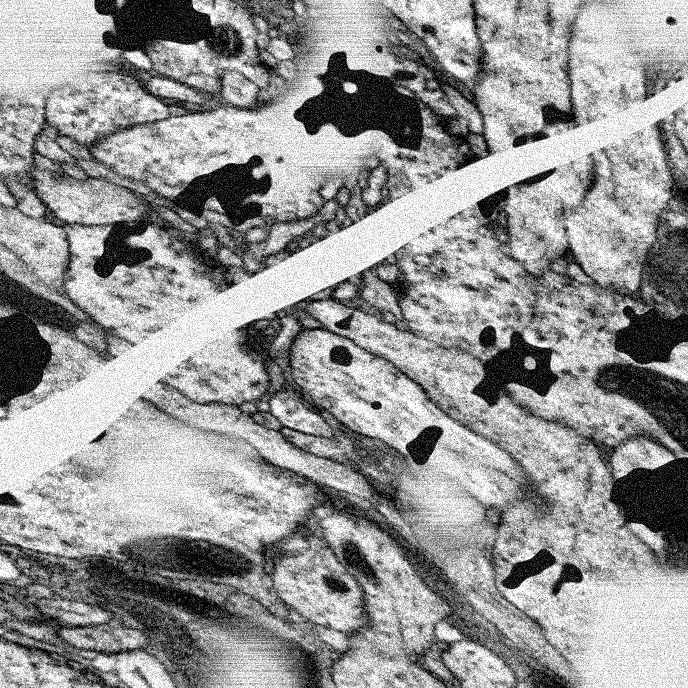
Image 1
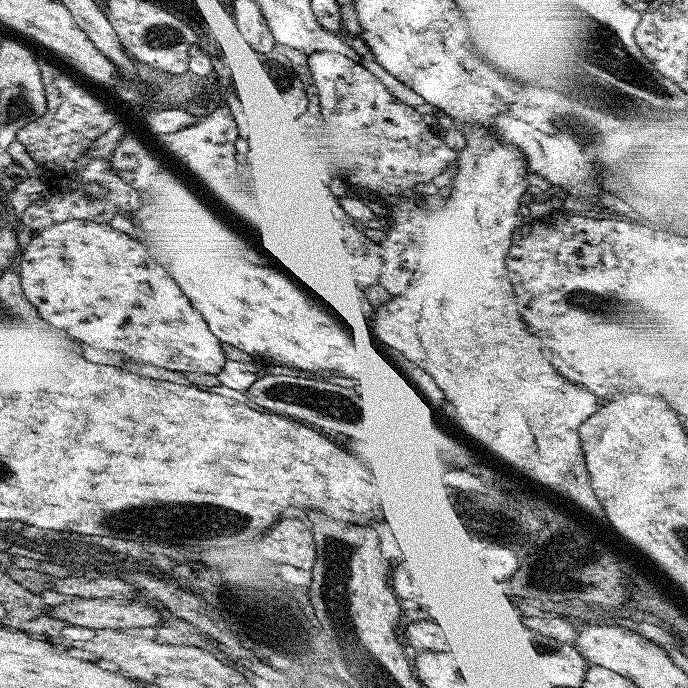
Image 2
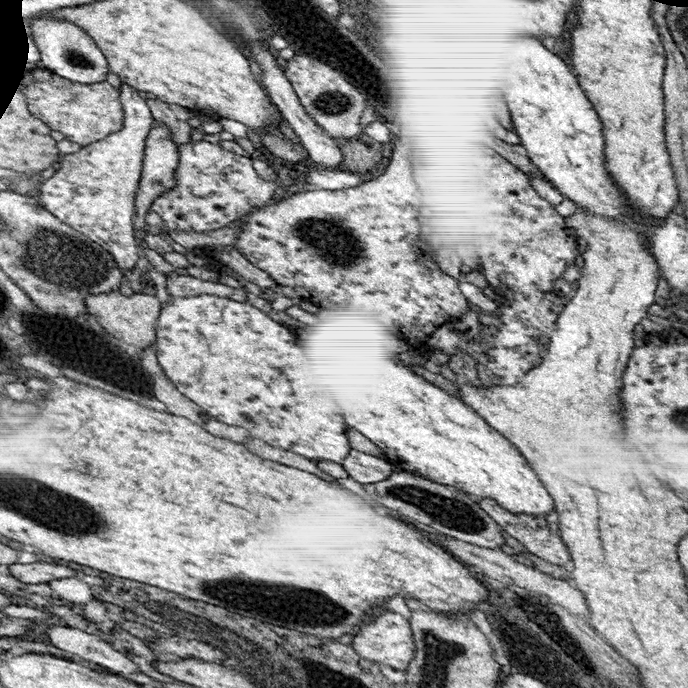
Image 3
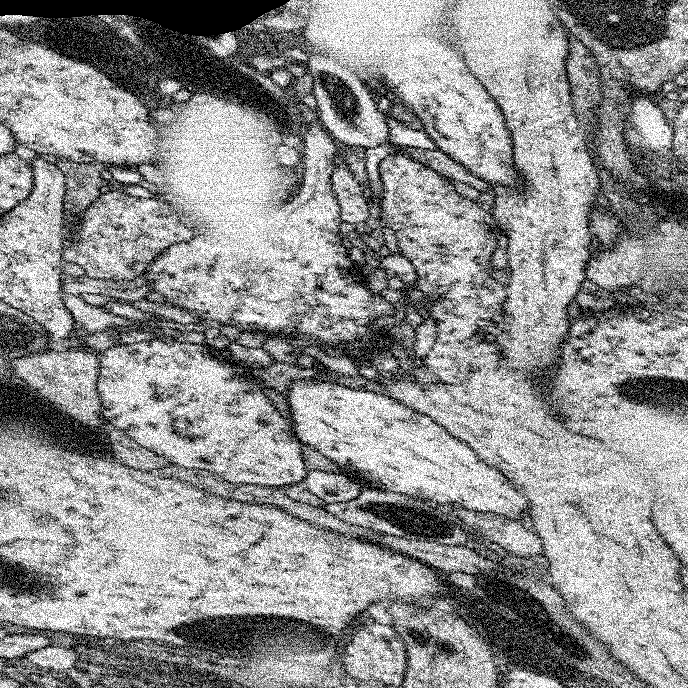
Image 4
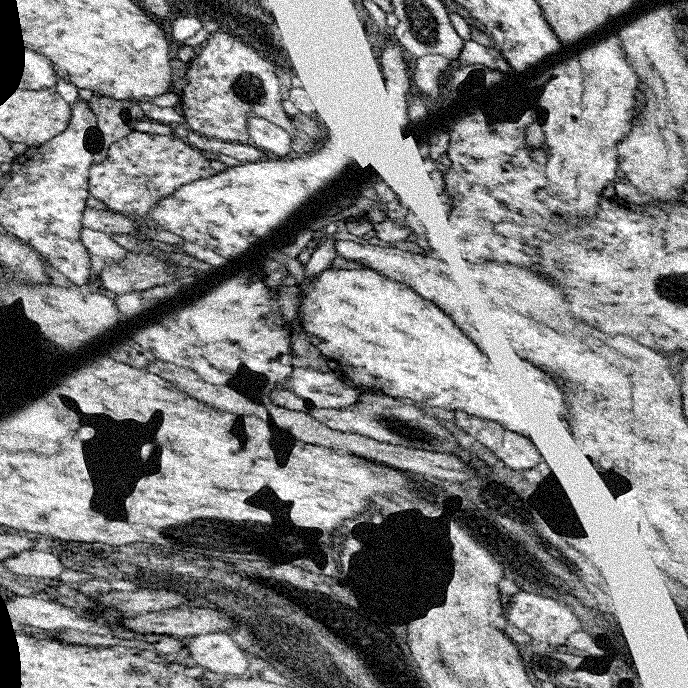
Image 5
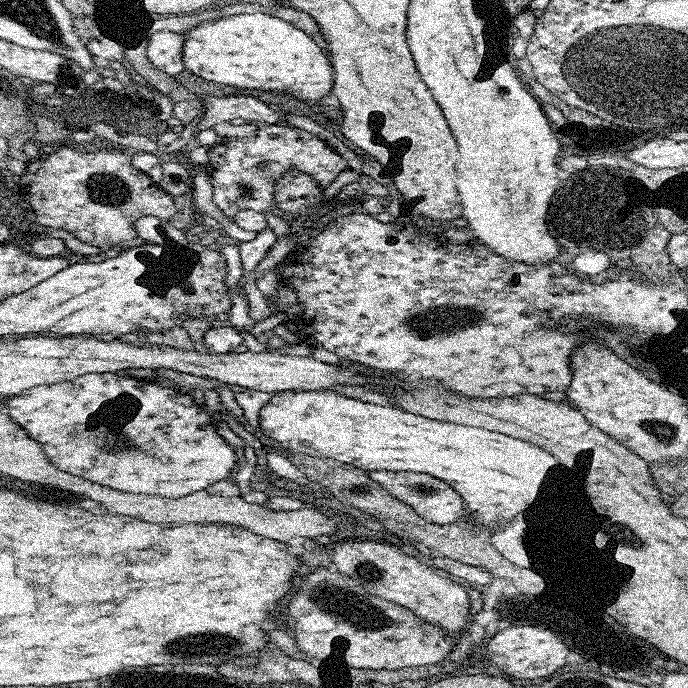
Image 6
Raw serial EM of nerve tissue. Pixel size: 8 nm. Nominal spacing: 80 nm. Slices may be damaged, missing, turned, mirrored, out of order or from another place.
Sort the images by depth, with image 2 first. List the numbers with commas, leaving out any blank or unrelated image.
2, 3, 4, 5, 1, 6

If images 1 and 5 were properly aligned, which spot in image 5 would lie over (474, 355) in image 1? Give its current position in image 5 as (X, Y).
(522, 277)

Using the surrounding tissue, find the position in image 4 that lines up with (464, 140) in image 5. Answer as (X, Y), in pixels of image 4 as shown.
(430, 268)

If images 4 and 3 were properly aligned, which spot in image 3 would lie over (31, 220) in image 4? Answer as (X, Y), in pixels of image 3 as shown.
(115, 155)

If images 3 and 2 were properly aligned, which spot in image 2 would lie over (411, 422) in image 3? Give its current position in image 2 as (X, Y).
(275, 320)

